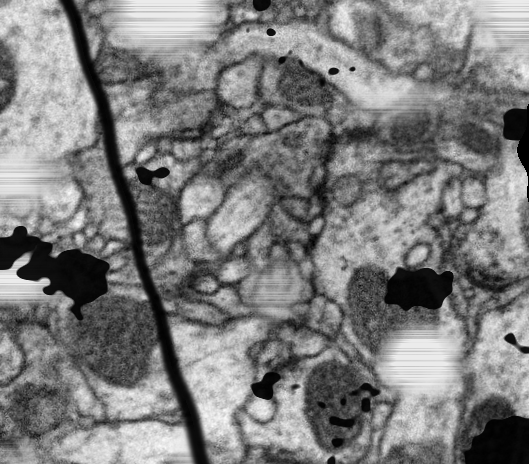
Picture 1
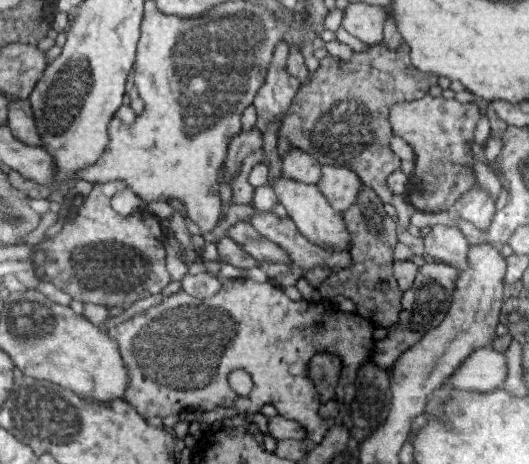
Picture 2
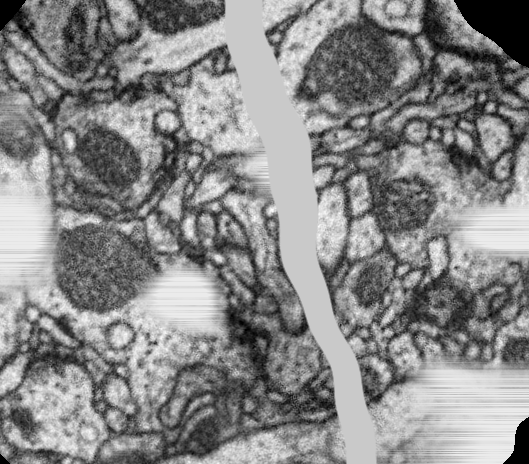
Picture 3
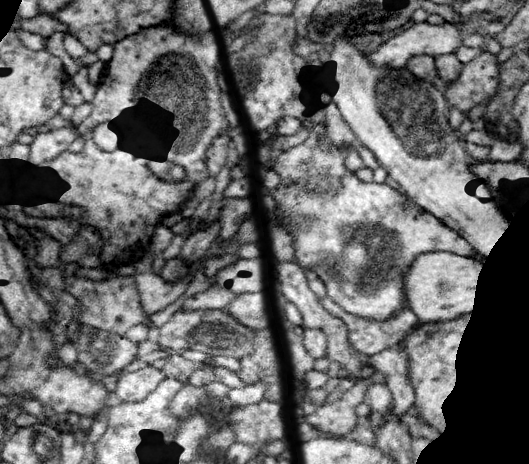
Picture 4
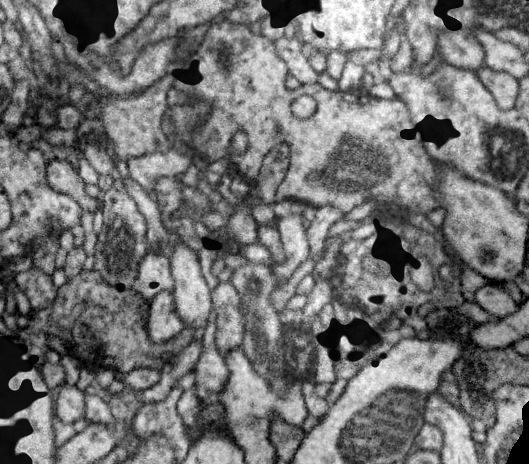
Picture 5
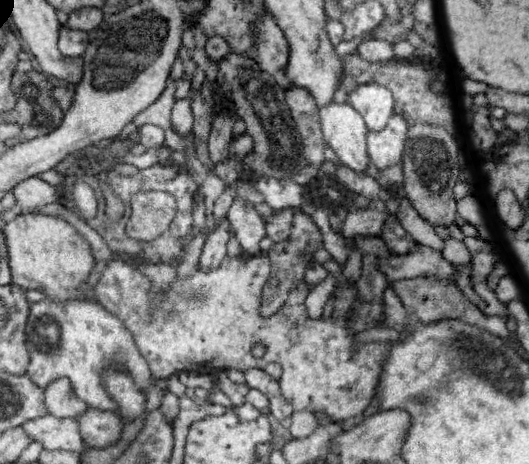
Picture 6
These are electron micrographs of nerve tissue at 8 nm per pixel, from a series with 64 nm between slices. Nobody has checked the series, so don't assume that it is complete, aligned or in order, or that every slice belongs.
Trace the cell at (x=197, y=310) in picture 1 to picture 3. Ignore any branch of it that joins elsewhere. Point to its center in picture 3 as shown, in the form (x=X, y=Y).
(x=342, y=142)

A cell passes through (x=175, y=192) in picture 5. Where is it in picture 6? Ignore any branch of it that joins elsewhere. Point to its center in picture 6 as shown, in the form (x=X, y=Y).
(x=398, y=242)

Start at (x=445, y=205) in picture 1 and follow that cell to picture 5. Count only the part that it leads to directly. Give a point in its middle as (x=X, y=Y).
(x=289, y=49)

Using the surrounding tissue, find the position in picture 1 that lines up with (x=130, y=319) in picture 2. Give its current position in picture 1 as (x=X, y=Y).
(x=378, y=377)

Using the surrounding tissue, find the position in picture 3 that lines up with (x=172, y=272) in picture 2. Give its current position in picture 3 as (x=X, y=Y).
(x=149, y=206)

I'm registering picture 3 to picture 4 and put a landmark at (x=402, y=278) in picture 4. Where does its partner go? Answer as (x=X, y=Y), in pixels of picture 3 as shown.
(x=377, y=40)

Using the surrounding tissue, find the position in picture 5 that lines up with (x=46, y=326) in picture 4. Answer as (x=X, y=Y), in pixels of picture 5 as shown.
(x=109, y=77)

